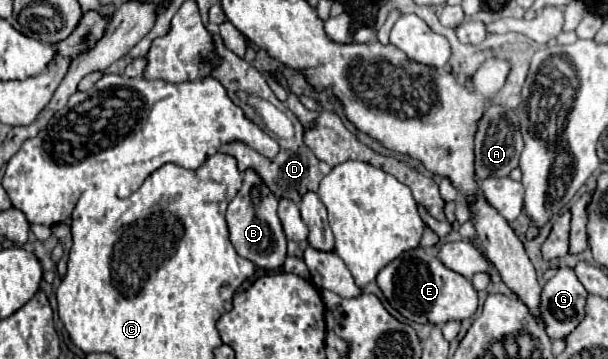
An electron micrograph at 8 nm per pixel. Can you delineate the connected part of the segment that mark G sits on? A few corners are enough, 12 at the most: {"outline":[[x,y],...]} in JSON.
{"outline":[[572,268],[544,284],[540,318],[552,340],[582,322],[588,292]]}

